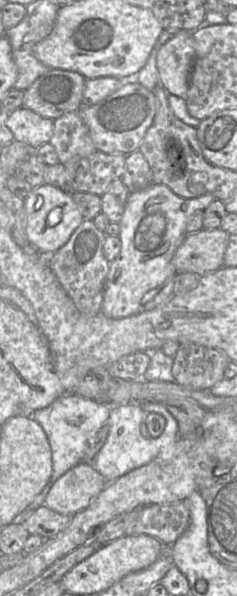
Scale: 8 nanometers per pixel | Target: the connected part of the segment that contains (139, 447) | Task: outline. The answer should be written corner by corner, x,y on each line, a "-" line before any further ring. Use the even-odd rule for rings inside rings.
145,402
112,406
107,424
109,431
106,441
91,462
107,484
152,461
167,463
177,454
178,422
162,403
-
149,413
161,414
166,419
166,427
157,438
145,438
140,432
140,426

